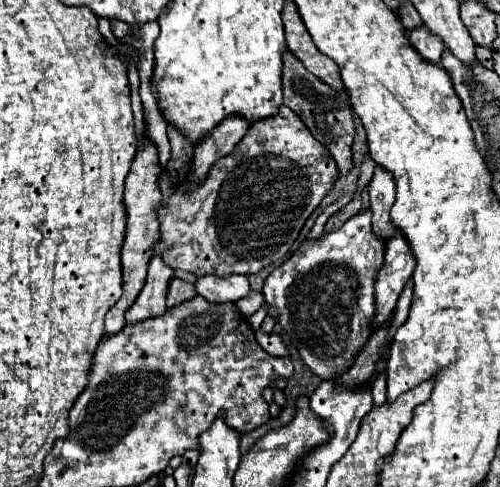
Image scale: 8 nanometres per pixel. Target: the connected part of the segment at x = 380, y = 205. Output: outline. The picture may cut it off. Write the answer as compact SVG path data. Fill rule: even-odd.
M375 165L375 173L369 183L369 197L371 197L373 232L377 237L389 240L391 233L395 233L395 225L389 217L389 209L395 201L395 181L387 169Z

